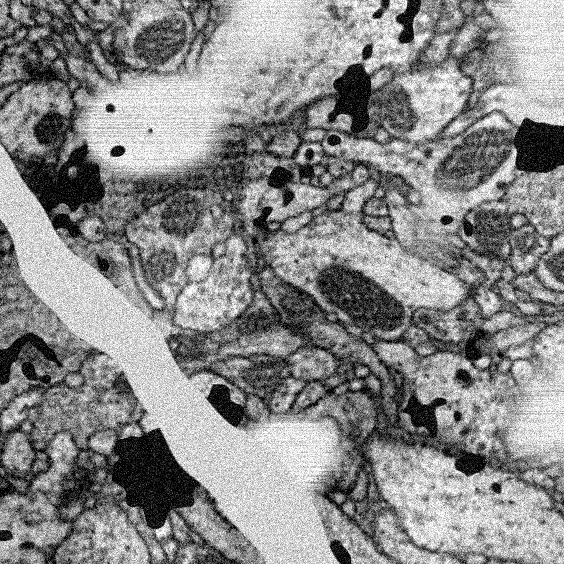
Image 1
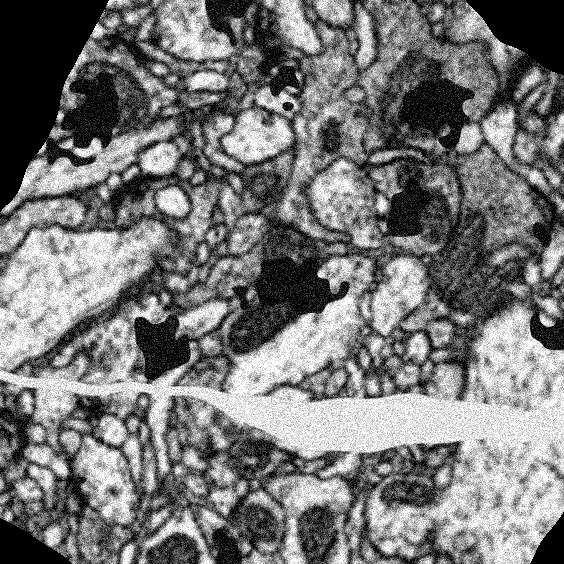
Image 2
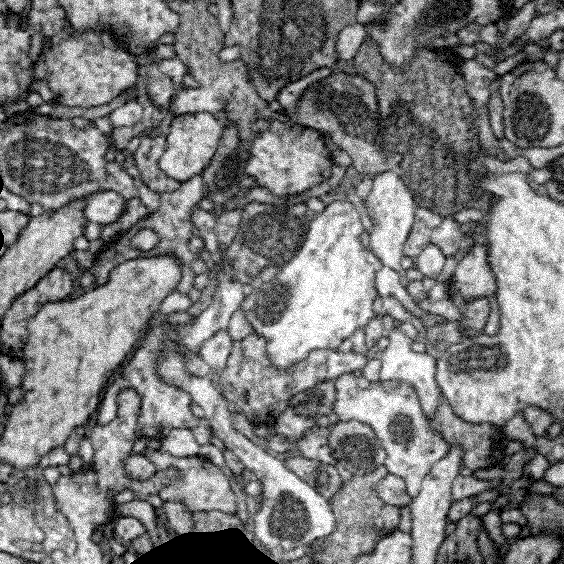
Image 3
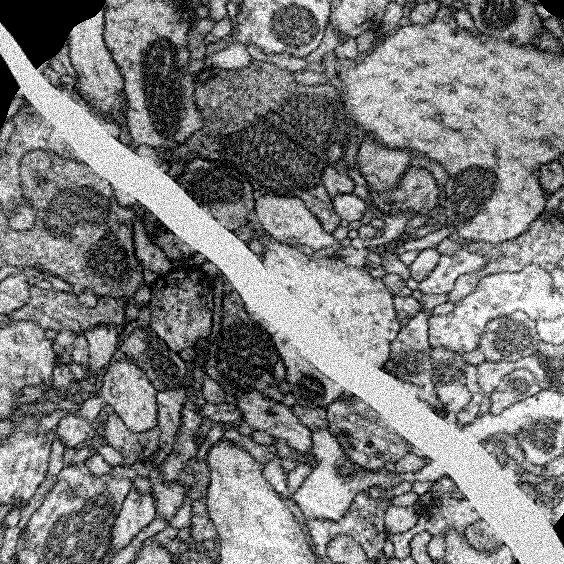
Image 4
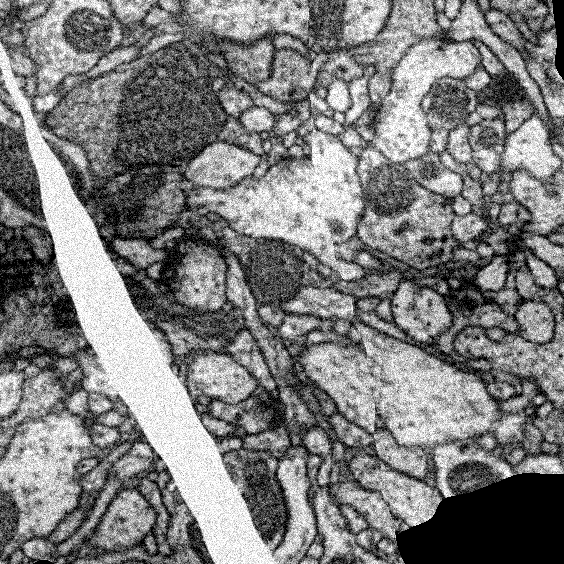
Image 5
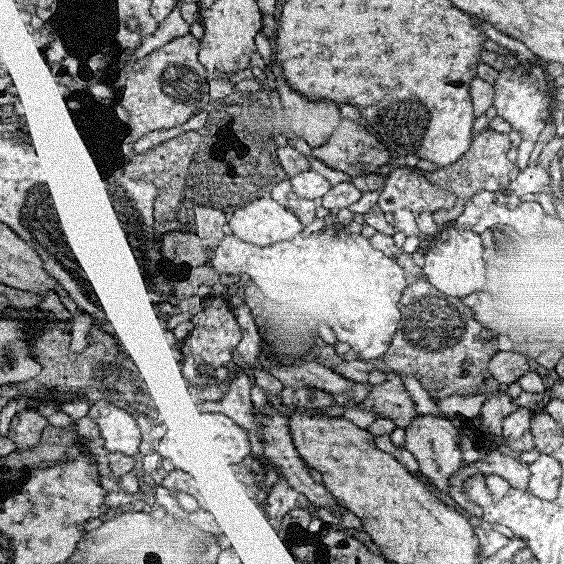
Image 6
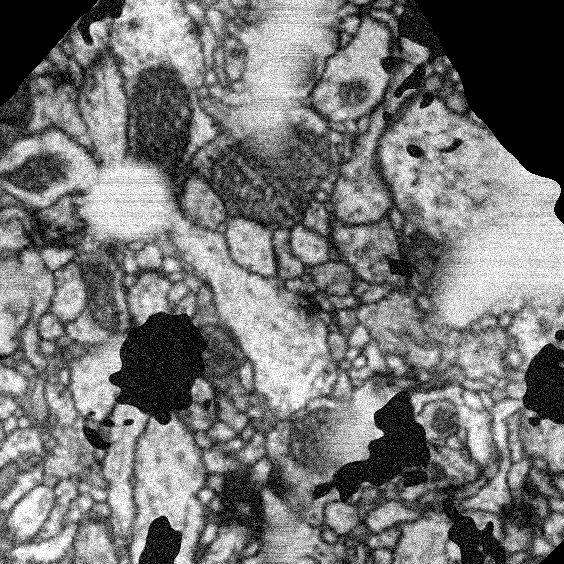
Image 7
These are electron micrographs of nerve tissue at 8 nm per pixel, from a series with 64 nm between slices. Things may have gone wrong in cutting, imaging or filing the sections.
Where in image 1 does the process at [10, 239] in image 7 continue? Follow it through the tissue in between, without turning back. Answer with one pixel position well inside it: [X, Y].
[18, 451]

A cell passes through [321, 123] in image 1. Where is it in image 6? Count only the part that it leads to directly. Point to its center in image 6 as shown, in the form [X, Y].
[314, 122]

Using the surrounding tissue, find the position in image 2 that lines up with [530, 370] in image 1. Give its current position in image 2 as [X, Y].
[112, 437]

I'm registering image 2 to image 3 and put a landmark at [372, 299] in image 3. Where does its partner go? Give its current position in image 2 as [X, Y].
[350, 350]

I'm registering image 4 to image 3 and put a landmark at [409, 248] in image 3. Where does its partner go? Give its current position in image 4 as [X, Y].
[331, 222]

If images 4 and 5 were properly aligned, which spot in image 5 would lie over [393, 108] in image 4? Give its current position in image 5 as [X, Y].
[233, 22]

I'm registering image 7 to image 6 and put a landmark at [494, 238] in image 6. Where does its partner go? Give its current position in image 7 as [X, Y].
[434, 414]

